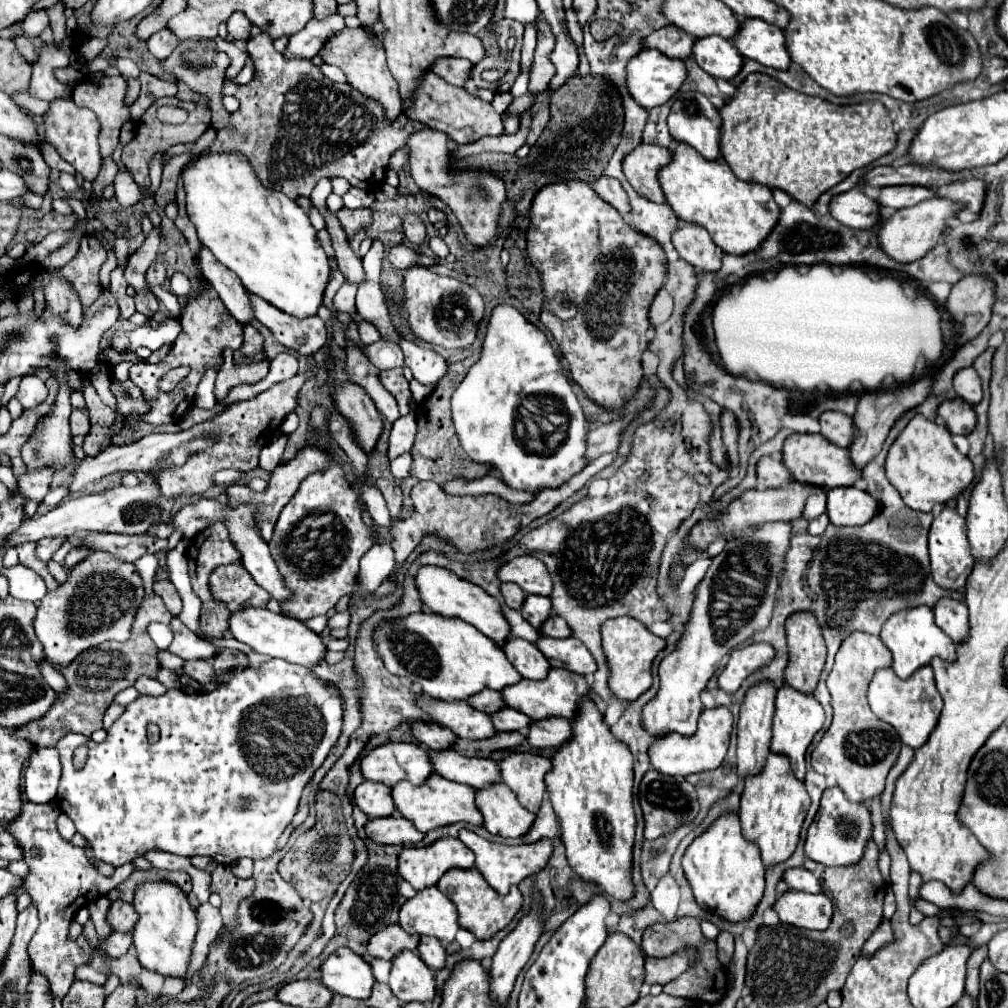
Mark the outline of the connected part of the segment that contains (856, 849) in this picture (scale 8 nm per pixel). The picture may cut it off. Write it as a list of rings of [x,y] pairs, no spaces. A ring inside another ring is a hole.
[[[828,787],[822,795],[820,809],[808,829],[806,835],[806,845],[804,853],[808,859],[822,863],[822,865],[852,865],[858,863],[858,859],[864,853],[866,841],[872,837],[872,821],[870,821],[870,811],[862,803],[852,803],[848,805],[848,799],[838,787]],[[848,807],[850,807],[850,817],[848,817]]]

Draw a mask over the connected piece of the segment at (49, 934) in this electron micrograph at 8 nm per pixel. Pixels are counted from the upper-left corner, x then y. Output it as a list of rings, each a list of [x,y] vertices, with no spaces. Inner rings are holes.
[[[30,801],[22,803],[22,811],[16,819],[6,823],[6,831],[18,839],[22,853],[24,853],[24,863],[28,865],[28,873],[22,877],[26,883],[24,891],[32,897],[34,907],[38,907],[38,931],[34,933],[30,945],[28,945],[28,955],[32,959],[32,965],[36,971],[42,971],[46,979],[50,981],[52,993],[58,995],[60,999],[68,993],[70,985],[74,983],[74,969],[78,965],[84,965],[90,961],[90,945],[88,941],[80,935],[76,941],[68,937],[68,925],[74,919],[76,911],[94,899],[106,895],[114,887],[118,887],[132,871],[134,867],[130,863],[116,867],[110,877],[104,877],[98,873],[98,869],[88,861],[84,855],[82,847],[76,847],[66,841],[58,829],[56,829],[56,817],[60,809],[56,805],[34,805]]]

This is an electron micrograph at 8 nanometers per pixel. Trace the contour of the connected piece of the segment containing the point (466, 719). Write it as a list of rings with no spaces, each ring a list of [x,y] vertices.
[[[418,695],[418,707],[436,719],[436,723],[448,727],[456,737],[486,739],[496,733],[488,715],[470,707],[466,701],[442,703],[440,699],[426,699],[426,695]]]

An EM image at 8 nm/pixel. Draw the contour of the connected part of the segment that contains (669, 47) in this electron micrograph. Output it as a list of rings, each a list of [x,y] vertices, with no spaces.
[[[666,25],[666,27],[650,33],[644,39],[646,49],[658,49],[664,55],[676,57],[676,59],[690,57],[692,45],[694,45],[694,37],[686,35],[682,29],[678,29],[674,25]]]

